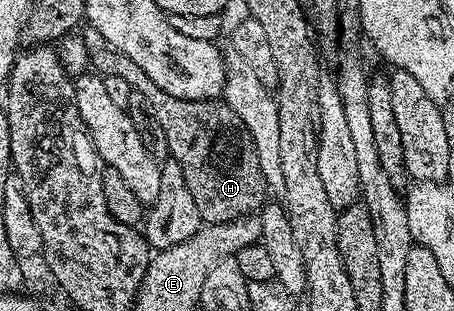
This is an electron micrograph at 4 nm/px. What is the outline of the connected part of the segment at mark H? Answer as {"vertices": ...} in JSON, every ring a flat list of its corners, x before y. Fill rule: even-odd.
{"vertices":[[91,26,85,27,79,33,79,37,86,46,88,63,95,75,122,78,132,87,133,92,142,94,146,97,146,102,150,102,150,110,154,110,154,118,158,118,158,123,162,125,162,130,166,133,168,155,178,162,178,166,182,166,182,174,186,176,186,186,190,186,190,194,194,194,194,202,198,205,198,214,204,224,225,224,243,220,251,217,265,203,266,185,262,170,258,166,258,154,254,150,251,140,247,138,231,140,228,137,232,132,234,117,227,104,219,99,174,98,174,94,166,94,166,90,154,86,154,82,146,75,146,70,142,70,142,66,137,66,130,59,130,54,122,54,122,50,118,50,118,46,110,46,110,42,106,42,106,37,98,34,98,30,94,30]]}

